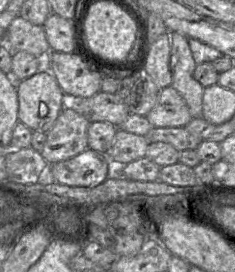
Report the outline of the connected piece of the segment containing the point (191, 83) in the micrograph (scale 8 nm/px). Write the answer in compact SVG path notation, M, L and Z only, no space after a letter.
M171 32L170 69L172 84L186 102L192 117L202 117L204 87L194 78L196 62L189 47L188 37Z

